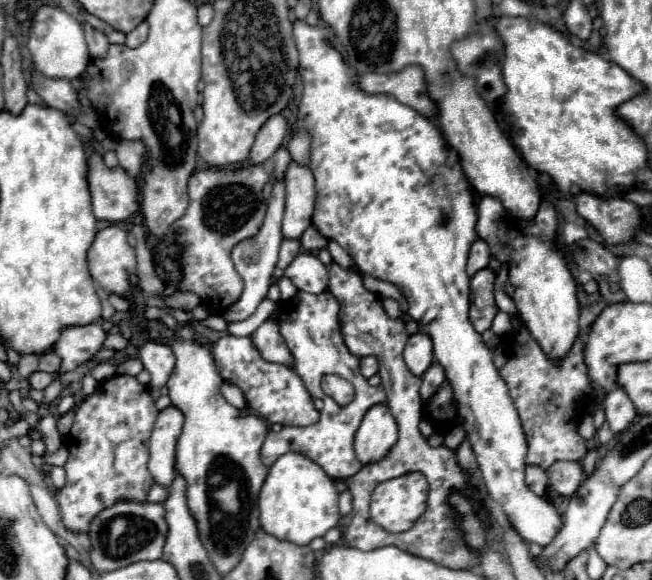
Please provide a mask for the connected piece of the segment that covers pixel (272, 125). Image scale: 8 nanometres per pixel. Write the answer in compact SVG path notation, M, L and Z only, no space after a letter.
M274 115L270 117L270 121L266 121L266 125L262 125L254 147L250 151L250 161L254 165L262 165L264 161L268 161L276 149L282 145L284 137L288 135L288 123L282 115Z

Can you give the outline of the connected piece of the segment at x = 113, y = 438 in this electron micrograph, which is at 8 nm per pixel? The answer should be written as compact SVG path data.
M114 375L112 379L102 381L96 393L90 395L80 405L70 431L74 443L70 445L70 455L64 465L66 485L56 495L62 511L62 521L68 529L86 533L94 513L98 513L98 509L104 509L106 505L112 505L114 501L118 501L118 497L130 497L132 501L146 501L146 489L154 483L146 463L148 463L148 439L154 429L156 417L158 409L148 393L148 387L144 387L136 377L130 375Z

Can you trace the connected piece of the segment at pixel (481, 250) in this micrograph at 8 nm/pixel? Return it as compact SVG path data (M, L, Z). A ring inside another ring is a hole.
M476 239L472 249L470 249L470 257L468 257L468 277L472 277L474 273L478 273L480 269L486 269L488 267L488 261L490 261L490 249L486 245L486 241L482 239Z

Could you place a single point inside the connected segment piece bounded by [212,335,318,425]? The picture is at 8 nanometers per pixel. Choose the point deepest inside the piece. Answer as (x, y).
(274, 392)

